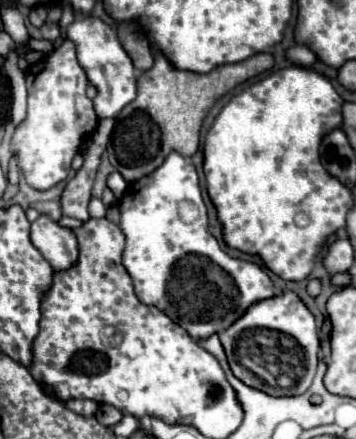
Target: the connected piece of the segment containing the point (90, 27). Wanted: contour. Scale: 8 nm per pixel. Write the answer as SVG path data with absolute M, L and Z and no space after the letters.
M86 16L70 24L68 38L78 46L78 60L82 62L82 66L86 66L90 84L98 88L98 96L94 98L94 110L98 118L116 118L118 112L136 98L136 68L122 44L118 48L116 28L108 26L100 18Z

